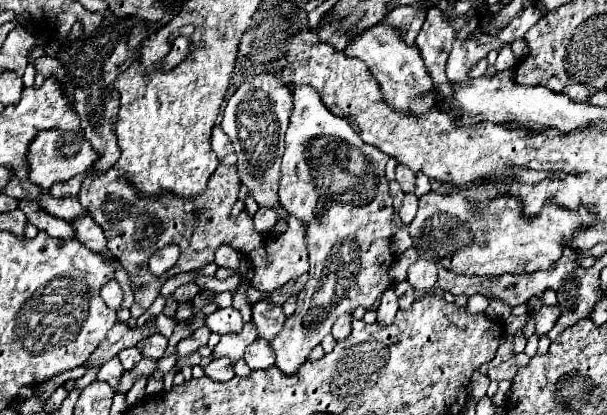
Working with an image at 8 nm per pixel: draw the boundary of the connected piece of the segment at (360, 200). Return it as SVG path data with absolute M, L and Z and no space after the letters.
M312 86L292 88L294 104L290 124L286 130L286 150L282 156L282 176L278 188L278 200L288 214L296 216L306 226L306 248L310 258L308 282L298 294L298 306L292 316L286 318L284 328L270 342L276 352L276 368L292 376L308 360L308 354L320 340L330 334L334 320L346 312L354 312L358 306L370 310L376 306L380 294L392 284L388 270L394 264L390 250L392 242L392 198L388 192L388 180L384 178L384 166L388 156L378 148L366 144L346 118L334 116L320 100Z

